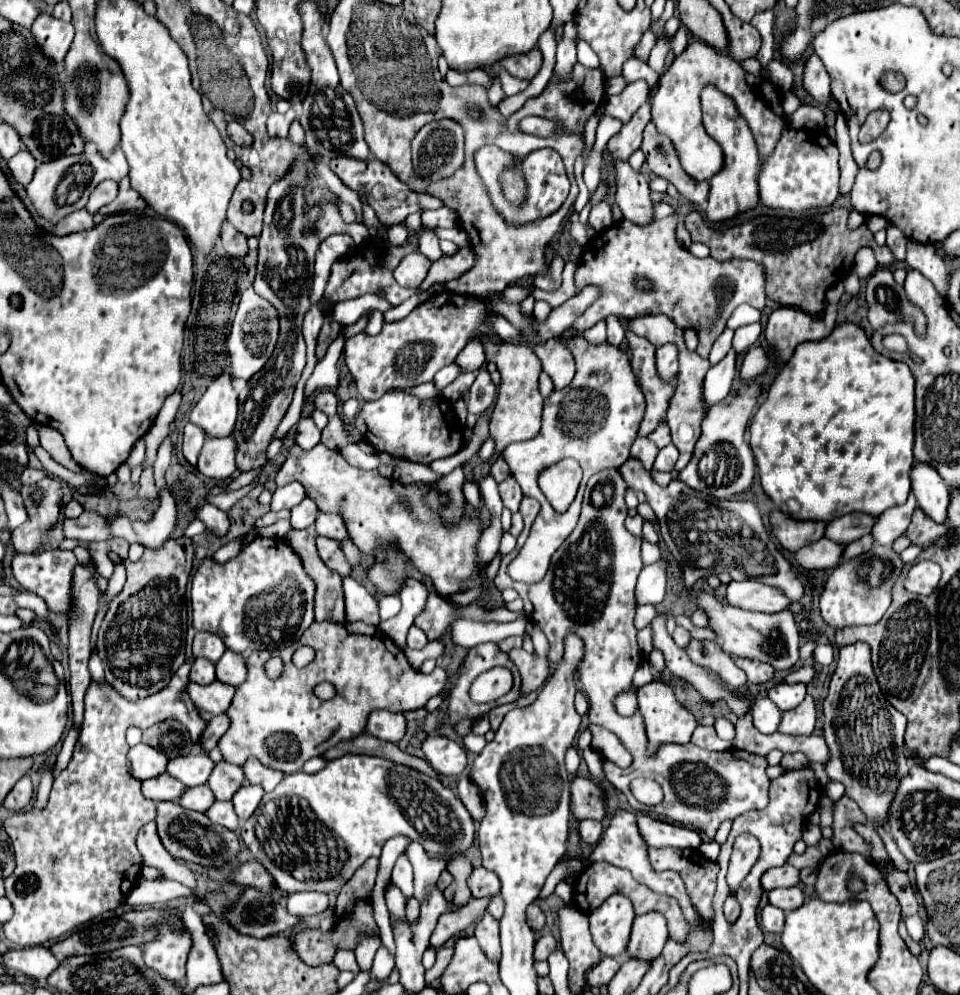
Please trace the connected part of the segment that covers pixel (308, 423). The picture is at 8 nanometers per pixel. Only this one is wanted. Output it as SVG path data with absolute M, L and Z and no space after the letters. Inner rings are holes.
M311 417L301 419L295 433L293 433L293 441L303 449L311 449L311 447L315 447L319 443L319 439L321 439L321 431L313 423L313 419Z

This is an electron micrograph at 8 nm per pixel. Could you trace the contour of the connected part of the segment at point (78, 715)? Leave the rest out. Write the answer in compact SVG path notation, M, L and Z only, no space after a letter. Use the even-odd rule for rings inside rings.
M77 565L73 569L73 609L69 611L69 691L71 691L71 703L73 703L73 717L75 725L81 727L83 723L83 695L91 683L91 675L87 669L89 653L91 653L91 627L97 613L97 583L93 579L93 573Z

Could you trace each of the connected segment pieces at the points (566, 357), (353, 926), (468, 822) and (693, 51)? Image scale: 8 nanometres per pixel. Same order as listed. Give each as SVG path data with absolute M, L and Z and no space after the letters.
M549 339L537 347L533 347L537 357L543 363L543 371L551 377L555 389L565 389L569 381L575 377L575 361L565 345L565 339Z
M355 901L355 909L351 913L347 913L345 917L339 917L337 923L331 927L331 931L323 933L321 929L301 929L295 933L295 937L291 937L291 949L301 957L303 963L317 967L317 965L325 965L331 963L335 953L339 949L349 949L353 951L357 947L357 941L361 935L379 935L379 927L373 919L373 905L369 901Z
M343 755L341 759L327 761L327 765L313 775L301 771L285 775L277 789L263 795L257 813L241 827L243 843L287 893L329 893L339 889L353 875L359 857L379 857L387 839L397 835L419 841L431 857L463 855L475 841L475 821L449 787L411 767L371 755Z
M689 43L689 47L675 57L671 67L659 79L659 87L653 95L653 121L661 133L671 137L683 169L697 181L711 179L723 167L723 151L717 141L707 135L701 119L699 97L705 85L717 85L723 95L735 101L735 107L741 117L745 117L747 125L753 127L755 141L759 147L759 161L763 161L763 157L767 157L775 149L783 129L789 127L789 119L781 107L781 93L769 79L757 79L749 75L735 59L727 57L725 53L717 53L707 43Z

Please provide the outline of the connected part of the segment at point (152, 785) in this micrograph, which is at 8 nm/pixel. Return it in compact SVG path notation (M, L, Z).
M161 773L141 783L141 793L151 801L177 801L183 791L185 785L181 785L181 781L173 779L169 773Z

